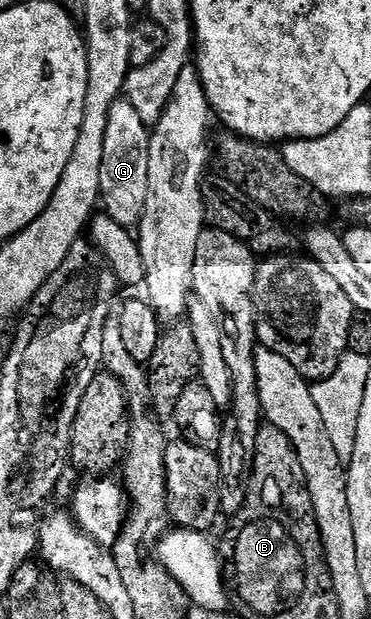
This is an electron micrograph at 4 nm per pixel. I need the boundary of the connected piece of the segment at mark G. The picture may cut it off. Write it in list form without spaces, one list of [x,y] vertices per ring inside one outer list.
[[[120,97],[109,109],[109,125],[105,129],[105,153],[101,156],[102,210],[117,225],[131,229],[143,218],[149,193],[149,145],[151,131],[143,122],[141,113],[125,97]]]

